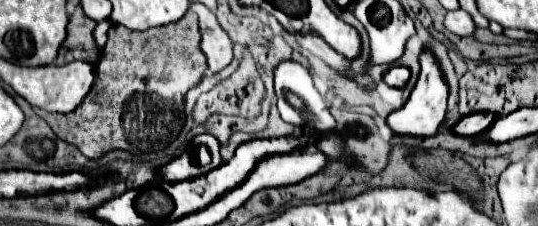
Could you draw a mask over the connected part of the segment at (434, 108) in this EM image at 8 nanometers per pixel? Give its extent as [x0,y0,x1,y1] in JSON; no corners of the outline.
[386,52,448,138]

